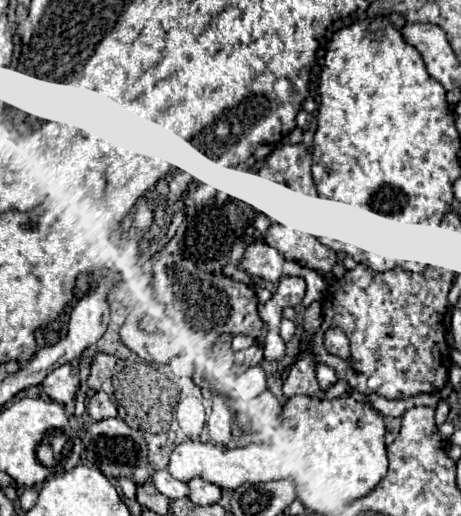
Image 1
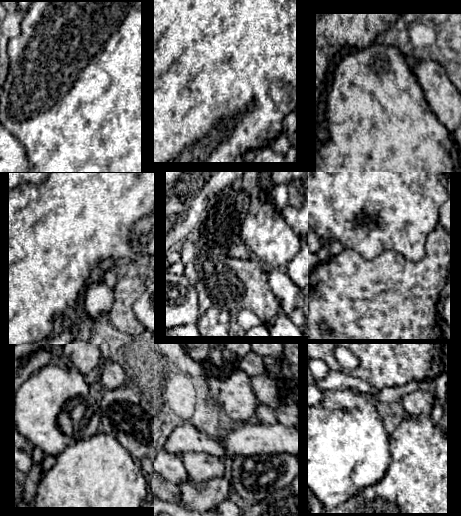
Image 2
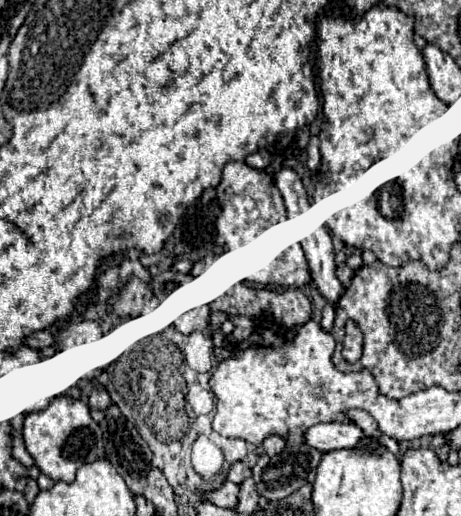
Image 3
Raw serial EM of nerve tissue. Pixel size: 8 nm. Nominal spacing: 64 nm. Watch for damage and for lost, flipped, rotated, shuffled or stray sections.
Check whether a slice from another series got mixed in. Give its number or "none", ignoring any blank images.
none

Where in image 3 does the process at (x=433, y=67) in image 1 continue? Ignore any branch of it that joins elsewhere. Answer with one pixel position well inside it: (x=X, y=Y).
(x=450, y=82)

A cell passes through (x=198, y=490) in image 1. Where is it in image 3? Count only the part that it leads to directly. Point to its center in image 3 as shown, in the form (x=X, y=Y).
(x=238, y=473)

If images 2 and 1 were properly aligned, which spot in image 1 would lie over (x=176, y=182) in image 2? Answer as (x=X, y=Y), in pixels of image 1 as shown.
(x=151, y=197)

